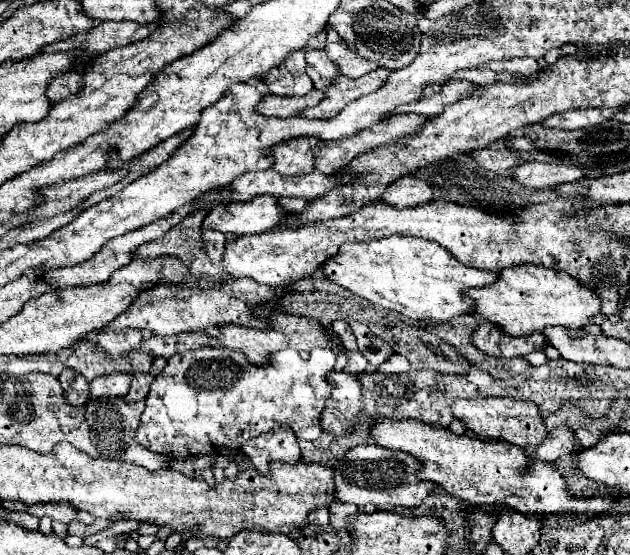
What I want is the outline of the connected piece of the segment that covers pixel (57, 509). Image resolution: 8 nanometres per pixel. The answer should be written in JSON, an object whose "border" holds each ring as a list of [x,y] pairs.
{"border":[[[37,504],[28,508],[30,514],[42,518],[42,516],[50,516],[52,520],[58,520],[58,522],[72,522],[78,512],[76,508],[72,508],[72,504]]]}

